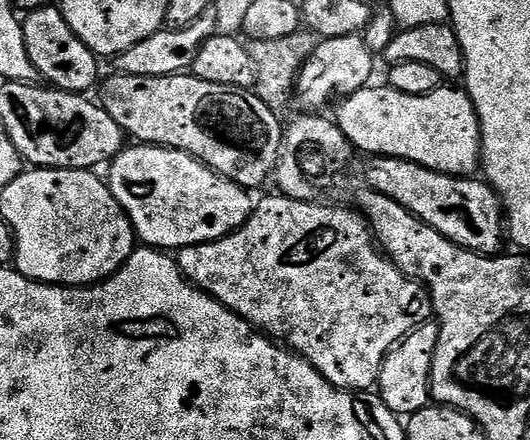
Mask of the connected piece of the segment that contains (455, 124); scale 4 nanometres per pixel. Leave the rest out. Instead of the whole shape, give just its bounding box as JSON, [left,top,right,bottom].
[335,86,481,178]

